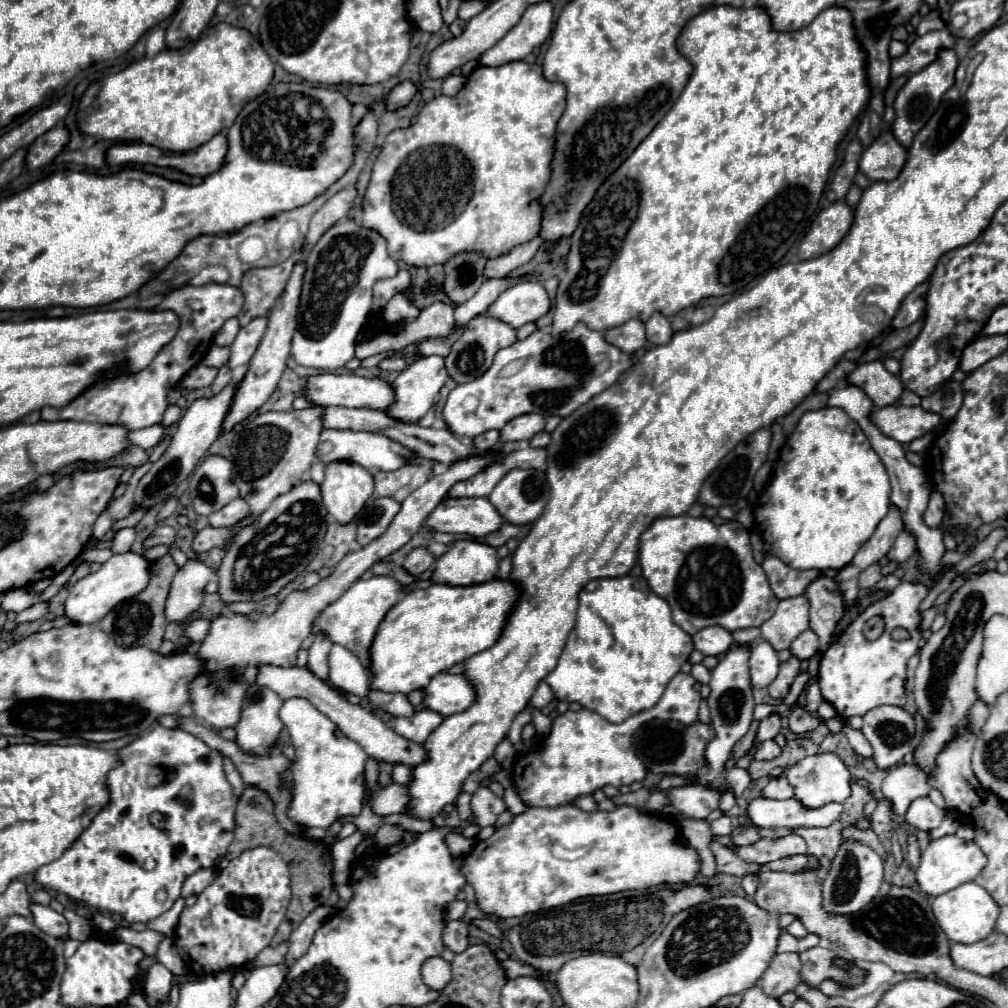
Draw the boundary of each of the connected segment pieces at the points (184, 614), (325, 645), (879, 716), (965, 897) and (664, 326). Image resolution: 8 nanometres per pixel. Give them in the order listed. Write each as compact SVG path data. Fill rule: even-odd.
M189 560L173 578L165 604L165 618L169 622L185 622L201 606L203 588L213 576L215 572L211 566L199 560Z
M321 632L315 636L315 642L309 648L309 660L307 660L307 670L311 670L317 678L327 680L329 678L329 666L327 666L327 656L331 650L333 642Z
M877 706L863 716L863 734L873 746L877 768L891 770L913 752L915 720L899 706Z
M967 882L955 890L933 898L933 914L951 942L973 944L987 938L995 930L995 922L999 918L999 904L991 898L985 888L975 882Z
M655 312L655 314L645 322L645 328L647 328L647 340L649 340L651 344L655 344L655 346L669 342L669 338L673 336L669 318L663 316L661 312Z

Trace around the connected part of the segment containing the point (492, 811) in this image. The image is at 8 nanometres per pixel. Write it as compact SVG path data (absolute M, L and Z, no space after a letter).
M479 788L471 798L471 810L475 816L475 822L483 826L493 826L497 816L507 810L503 798L495 796L489 788Z

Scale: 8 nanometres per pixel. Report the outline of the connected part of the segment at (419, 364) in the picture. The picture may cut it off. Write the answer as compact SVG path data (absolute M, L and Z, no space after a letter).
M425 356L405 368L393 382L397 406L387 410L389 416L403 422L415 422L427 414L435 404L441 386L447 382L449 372L443 356Z

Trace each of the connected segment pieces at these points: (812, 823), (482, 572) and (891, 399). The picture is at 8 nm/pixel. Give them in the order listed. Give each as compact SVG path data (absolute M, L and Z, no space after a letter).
M757 798L749 804L747 814L751 822L759 828L775 828L775 826L785 826L789 830L825 828L841 818L843 804L829 802L817 808L809 808L801 804L797 798L789 798L789 800Z
M457 540L449 552L437 558L433 580L449 586L469 586L489 582L497 572L499 560L495 548L475 540Z
M879 360L865 362L861 366L857 364L857 368L847 376L847 384L861 386L879 408L895 404L903 394L903 384L899 376L887 372L883 362Z

